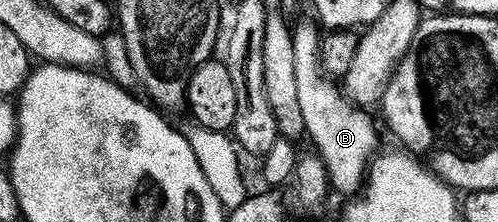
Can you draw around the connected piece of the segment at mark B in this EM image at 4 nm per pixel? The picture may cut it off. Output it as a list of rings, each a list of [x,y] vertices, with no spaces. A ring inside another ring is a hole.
[[[303,20],[292,29],[299,108],[305,133],[317,146],[316,153],[328,171],[330,187],[335,192],[352,197],[364,185],[368,165],[379,144],[379,134],[374,120],[369,116],[371,114],[353,104],[344,91],[324,74],[319,62],[321,36],[317,34],[316,23],[311,22]]]

